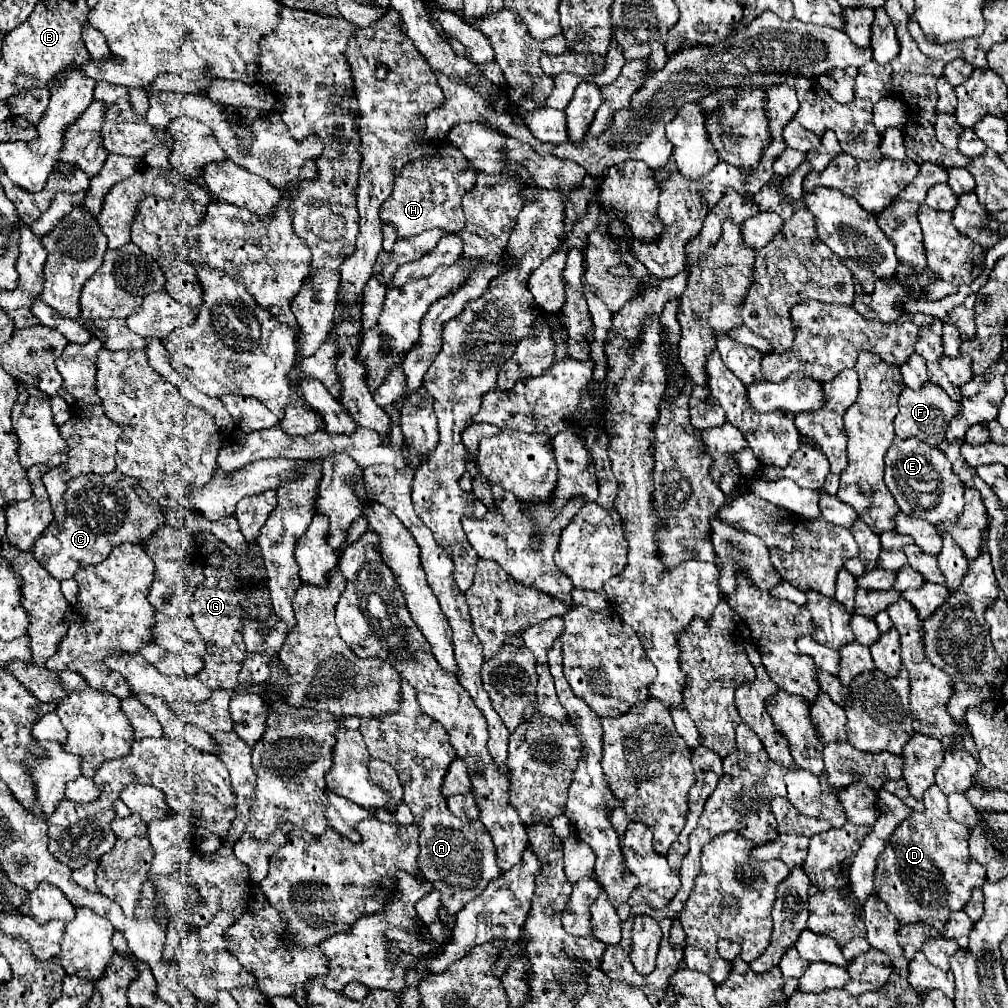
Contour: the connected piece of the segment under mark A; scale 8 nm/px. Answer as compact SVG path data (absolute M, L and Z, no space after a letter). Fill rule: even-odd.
M402 680L400 694L402 704L396 712L362 718L360 732L370 756L388 762L398 772L404 788L404 802L412 810L414 820L420 822L420 870L424 870L424 876L442 894L442 904L448 906L448 914L456 914L466 902L476 898L476 894L482 894L480 886L488 886L490 880L500 876L500 868L496 864L492 838L488 838L484 824L470 822L464 826L464 822L456 820L448 810L446 798L440 794L440 782L456 758L448 742L448 732L440 722L428 718L420 710L416 690L412 690L406 680Z

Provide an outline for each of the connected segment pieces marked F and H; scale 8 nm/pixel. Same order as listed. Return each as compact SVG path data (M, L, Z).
M926 382L918 392L912 388L904 388L904 392L900 394L900 402L898 402L898 416L894 418L894 432L898 438L918 438L920 442L928 444L928 446L940 446L946 438L946 428L948 422L952 420L952 416L960 410L960 404L950 400L948 394L944 390L940 390L940 386Z
M442 148L444 150L440 150L440 156L436 158L420 158L408 162L394 182L394 190L388 196L388 202L384 202L384 206L380 208L380 220L390 222L396 228L400 240L432 228L460 232L466 226L466 218L462 212L462 196L472 190L476 182L476 172L472 170L472 166L468 166L468 162L464 162L462 154L456 148Z

